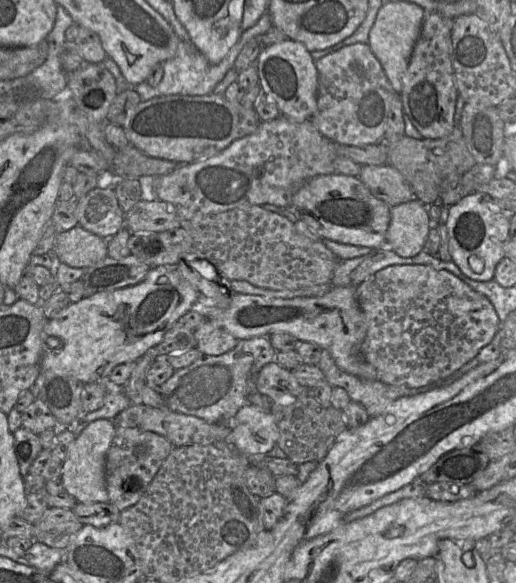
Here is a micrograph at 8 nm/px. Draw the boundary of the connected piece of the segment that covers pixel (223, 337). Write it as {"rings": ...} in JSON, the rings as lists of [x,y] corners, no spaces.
{"rings":[[[205,320],[193,333],[197,341],[196,349],[207,356],[222,355],[232,350],[238,342],[237,338],[209,320]]]}

